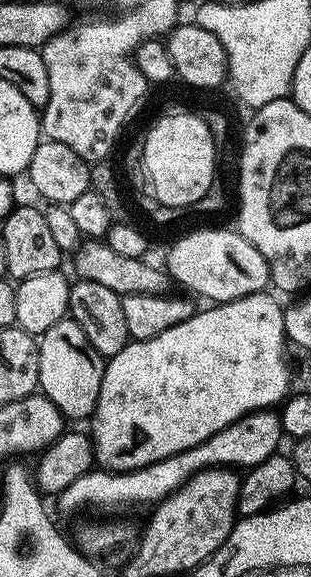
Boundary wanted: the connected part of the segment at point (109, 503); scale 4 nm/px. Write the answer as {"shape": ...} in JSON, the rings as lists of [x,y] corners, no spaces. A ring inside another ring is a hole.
{"shape":[[[274,410],[254,411],[221,429],[213,437],[201,441],[201,445],[193,445],[193,449],[185,449],[181,453],[173,453],[173,457],[165,457],[165,461],[157,461],[153,465],[145,465],[136,471],[104,471],[92,469],[86,471],[69,489],[65,489],[57,497],[59,507],[67,515],[79,515],[82,511],[96,511],[99,517],[119,517],[122,511],[131,511],[134,507],[158,505],[175,492],[181,485],[189,481],[199,471],[210,467],[229,467],[232,469],[250,469],[261,465],[265,457],[276,454],[280,450],[279,442],[284,442],[283,426]]]}

